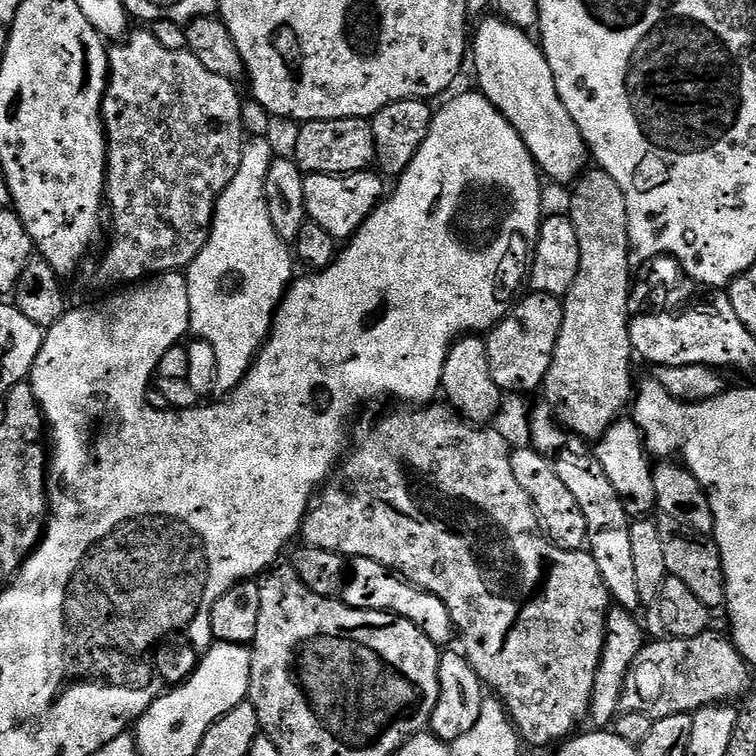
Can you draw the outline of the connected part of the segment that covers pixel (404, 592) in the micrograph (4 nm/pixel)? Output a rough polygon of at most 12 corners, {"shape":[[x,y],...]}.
{"shape":[[355,558],[342,599],[406,618],[438,646],[453,643],[450,610],[370,558]]}

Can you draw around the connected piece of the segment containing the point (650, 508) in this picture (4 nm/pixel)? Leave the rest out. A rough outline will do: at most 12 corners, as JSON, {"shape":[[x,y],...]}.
{"shape":[[635,420],[594,451],[629,517],[657,511],[654,468]]}

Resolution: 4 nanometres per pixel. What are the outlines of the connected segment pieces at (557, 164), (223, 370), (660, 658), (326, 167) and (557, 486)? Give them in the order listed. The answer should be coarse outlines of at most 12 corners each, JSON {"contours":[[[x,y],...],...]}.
{"contours":[[[503,18],[470,44],[479,91],[541,173],[571,185],[590,153],[543,47]],[[249,139],[186,269],[216,392],[256,361],[294,279],[270,222],[270,141]],[[715,630],[645,643],[620,711],[736,702],[746,657]],[[367,119],[305,120],[294,159],[305,174],[376,164]],[[512,448],[514,478],[539,527],[567,552],[588,542],[586,514],[551,462]]]}

